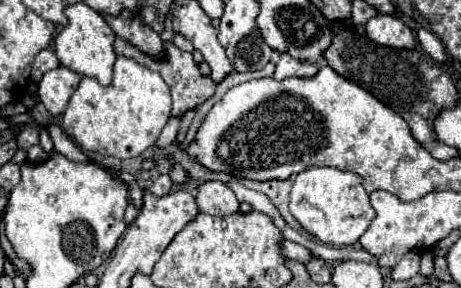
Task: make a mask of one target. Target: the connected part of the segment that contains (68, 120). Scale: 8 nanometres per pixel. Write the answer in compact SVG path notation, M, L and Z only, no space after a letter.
M117 57L111 85L103 87L91 77L81 79L63 113L63 131L87 151L129 159L139 157L145 149L155 145L169 117L169 85L159 77L159 73L149 71L129 57Z

